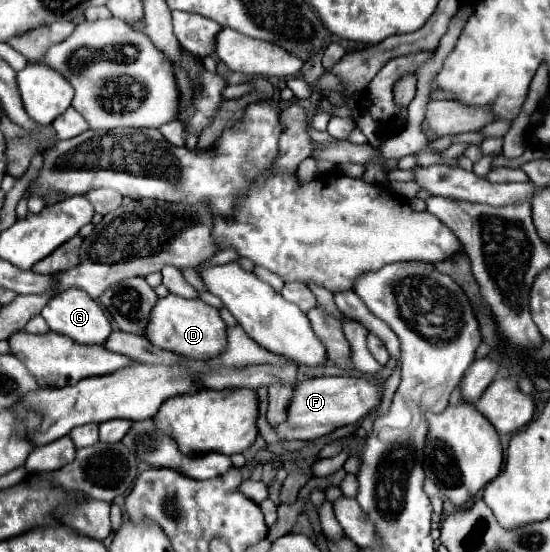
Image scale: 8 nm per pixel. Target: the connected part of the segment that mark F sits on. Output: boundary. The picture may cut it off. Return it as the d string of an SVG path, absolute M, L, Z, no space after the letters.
M322 376L298 382L292 400L286 408L286 420L276 424L274 430L280 440L312 440L330 434L340 426L356 424L360 418L364 418L378 406L380 396L382 384L352 376Z

